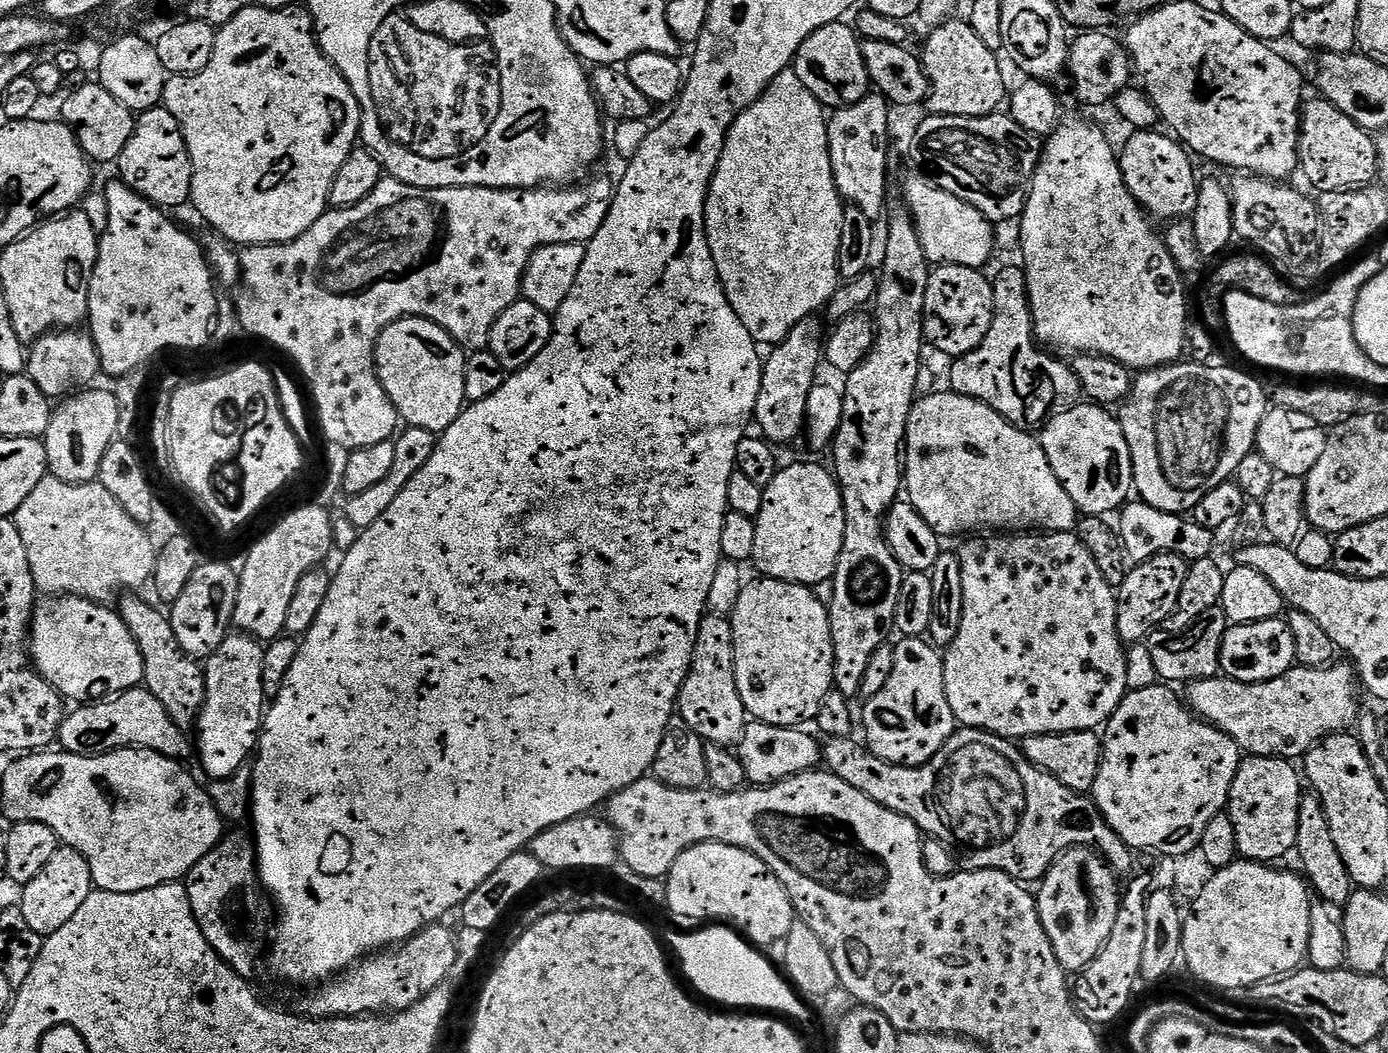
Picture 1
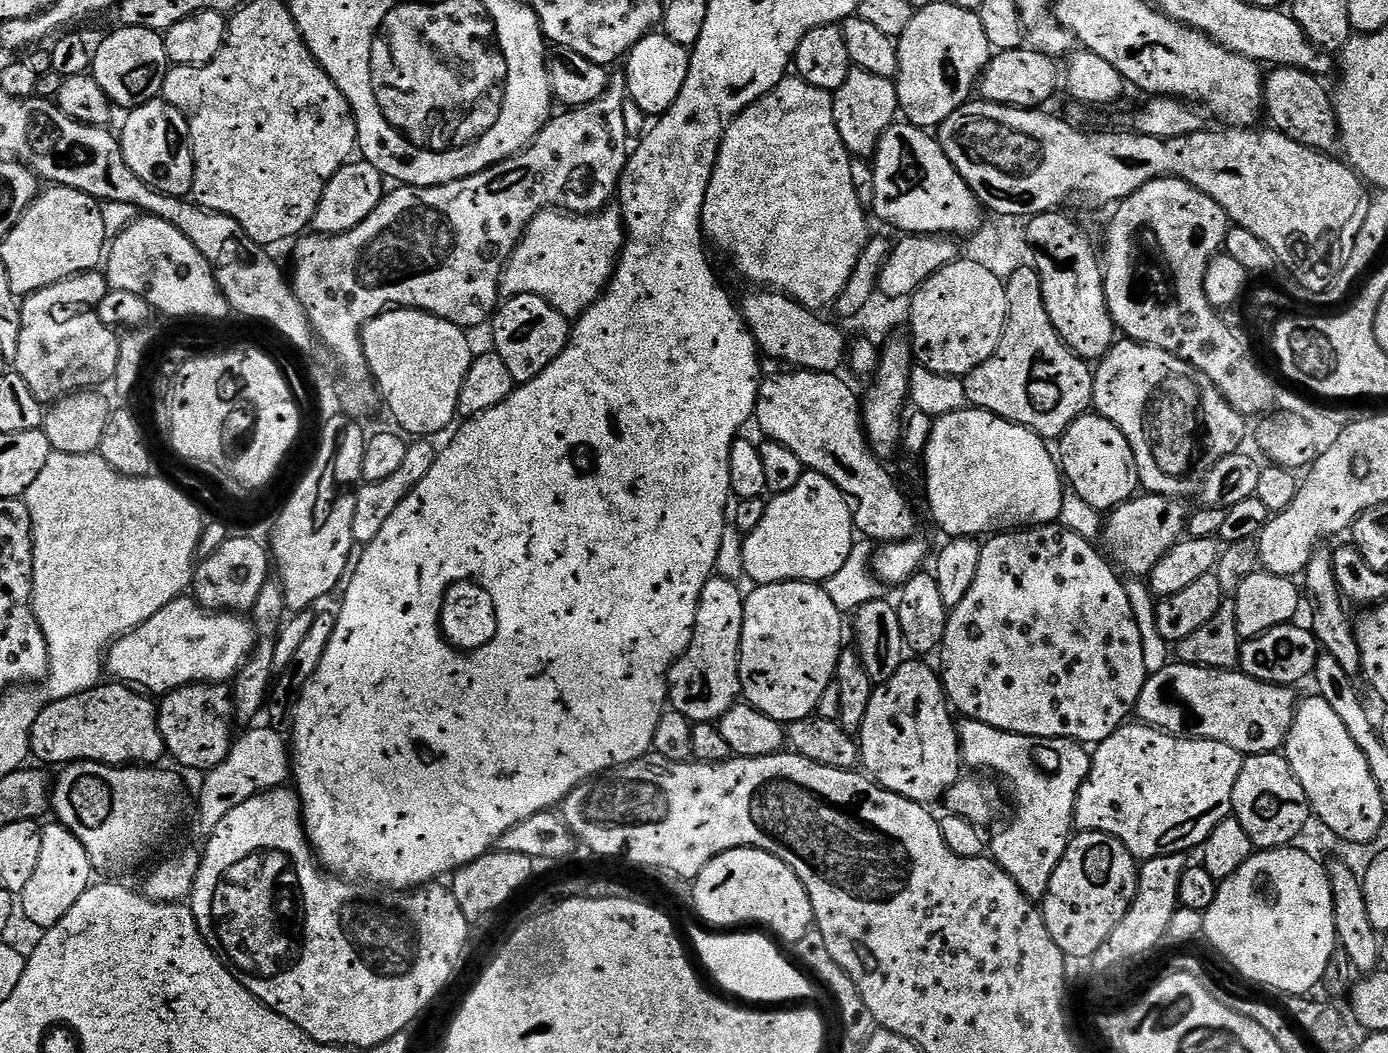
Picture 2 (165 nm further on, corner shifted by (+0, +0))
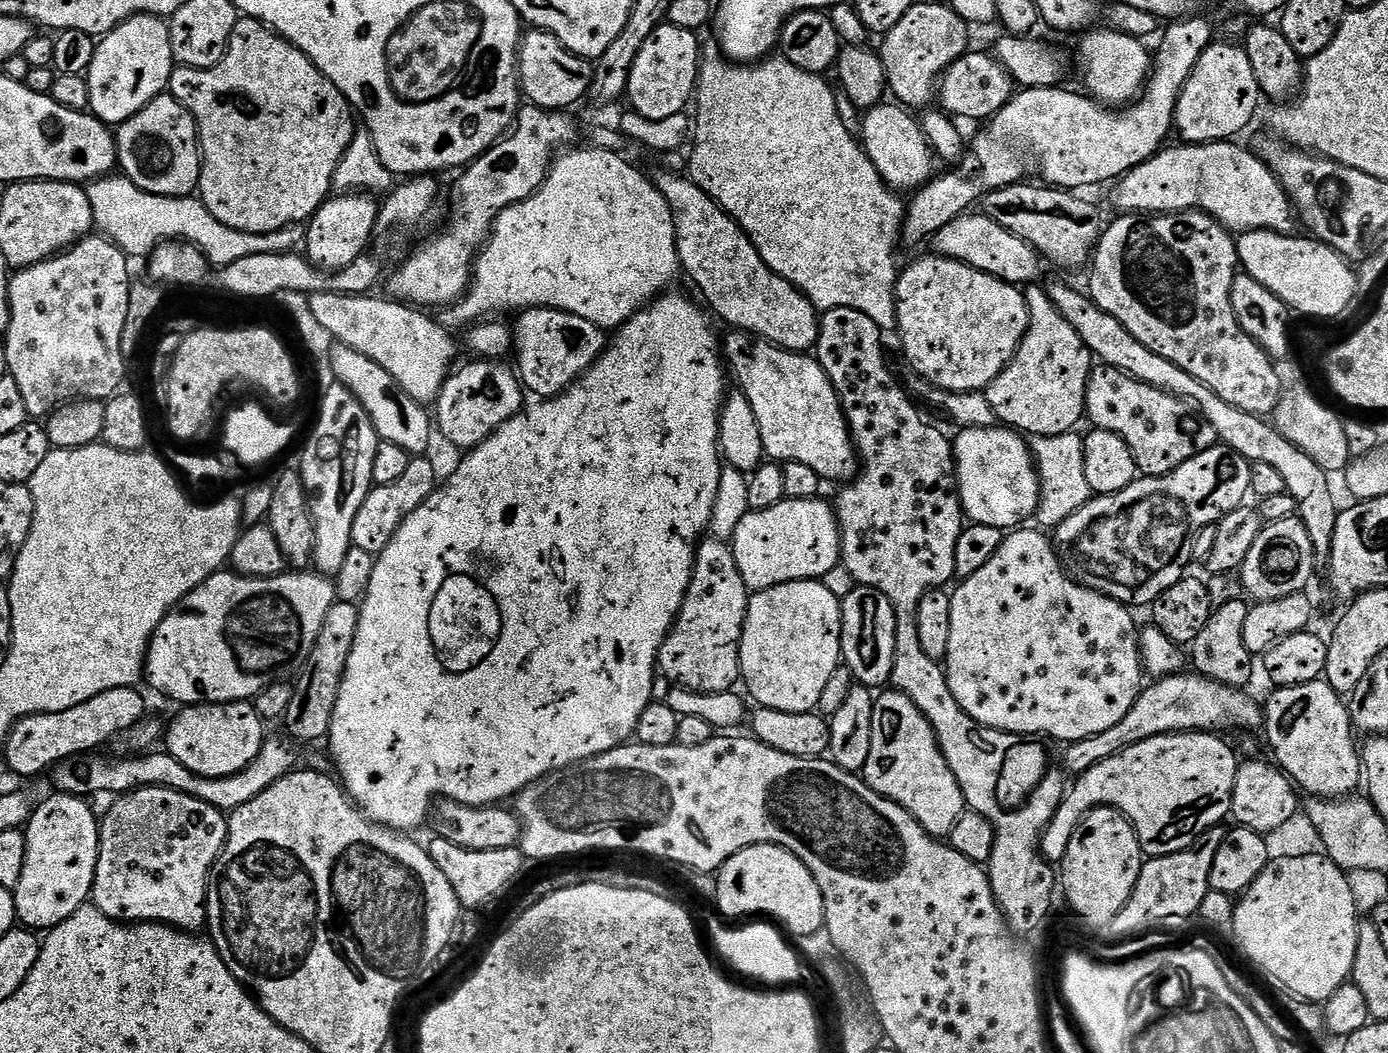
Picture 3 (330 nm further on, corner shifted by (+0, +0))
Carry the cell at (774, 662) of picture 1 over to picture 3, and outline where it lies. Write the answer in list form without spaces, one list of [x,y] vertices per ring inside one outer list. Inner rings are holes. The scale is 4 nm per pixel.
[[[795,580],[749,595],[740,639],[740,680],[748,687],[747,695],[752,695],[759,707],[790,714],[816,712],[819,709],[822,690],[826,682],[830,682],[830,674],[834,674],[834,670],[842,664],[841,603],[841,597],[830,594],[820,580]]]

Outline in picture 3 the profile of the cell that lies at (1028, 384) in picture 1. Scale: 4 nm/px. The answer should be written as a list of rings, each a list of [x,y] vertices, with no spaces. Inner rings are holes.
[[[1029,287],[1024,292],[1024,301],[1028,307],[1028,329],[1014,358],[987,386],[990,410],[994,410],[1001,425],[1028,438],[1066,435],[1076,428],[1079,420],[1085,419],[1086,386],[1094,367],[1094,355],[1043,287]]]

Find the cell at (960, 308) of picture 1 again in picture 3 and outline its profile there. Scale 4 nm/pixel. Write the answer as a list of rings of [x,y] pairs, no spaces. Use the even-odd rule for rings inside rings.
[[[929,254],[929,256],[922,257],[921,260],[914,261],[905,272],[903,269],[899,273],[896,282],[896,326],[898,337],[900,336],[900,344],[904,347],[904,356],[908,359],[908,364],[912,367],[911,371],[915,375],[947,392],[984,392],[988,384],[994,382],[994,378],[998,378],[998,374],[1002,374],[1002,370],[1014,358],[1014,354],[1028,329],[1028,307],[1024,301],[1024,292],[1017,285],[1008,284],[982,270],[974,270],[957,260]]]

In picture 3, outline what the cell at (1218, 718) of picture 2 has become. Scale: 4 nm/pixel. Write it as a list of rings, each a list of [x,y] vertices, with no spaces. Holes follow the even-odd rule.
[[[1199,674],[1188,675],[1163,676],[1149,683],[1141,691],[1134,706],[1130,706],[1130,714],[1126,714],[1126,718],[1118,722],[1118,726],[1110,726],[1110,730],[1103,734],[1094,734],[1094,738],[1071,741],[1065,747],[1068,749],[1062,752],[1063,767],[1072,774],[1085,772],[1098,766],[1098,762],[1106,762],[1106,758],[1117,756],[1122,750],[1155,736],[1177,732],[1216,734],[1221,731],[1219,728],[1241,728],[1248,732],[1251,728],[1259,729],[1263,725],[1264,708],[1256,705],[1255,698],[1247,696],[1247,691],[1219,684]]]

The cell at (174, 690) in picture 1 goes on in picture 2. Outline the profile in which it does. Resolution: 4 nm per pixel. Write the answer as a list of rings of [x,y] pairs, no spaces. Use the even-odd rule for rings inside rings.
[[[224,682],[188,684],[167,693],[161,700],[164,701],[159,701],[158,719],[167,755],[184,768],[209,770],[223,762],[234,741],[233,689]]]

